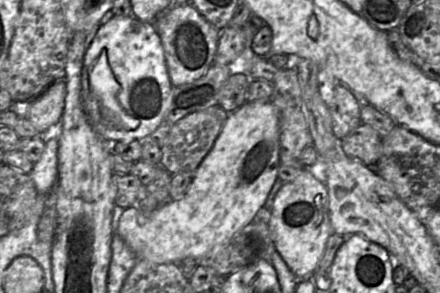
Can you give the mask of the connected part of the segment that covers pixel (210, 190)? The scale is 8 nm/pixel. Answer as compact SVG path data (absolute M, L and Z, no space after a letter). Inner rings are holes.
M272 101L265 102L246 102L241 107L229 113L228 118L217 137L212 149L203 159L196 172L192 175L192 180L190 186L185 194L185 196L177 201L169 200L164 206L156 209L151 214L143 214L139 209L135 207L128 207L124 209L120 216L118 222L117 234L122 238L122 240L129 246L129 248L134 252L137 259L147 260L157 264L166 263L178 263L179 261L186 258L194 258L196 260L204 258L215 248L220 248L226 243L228 243L236 235L246 232L250 227L254 218L262 208L267 200L267 197L276 182L278 180L278 170L280 164L279 159L280 153L280 116L277 108L274 106Z

